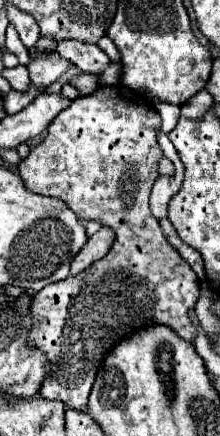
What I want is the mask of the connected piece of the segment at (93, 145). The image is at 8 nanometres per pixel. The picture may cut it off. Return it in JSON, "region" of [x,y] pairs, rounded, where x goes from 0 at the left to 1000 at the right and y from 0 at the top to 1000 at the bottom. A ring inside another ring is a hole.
{"region":[[[527,193],[455,197],[436,211],[327,229],[327,239],[245,271],[200,326],[164,335],[82,381],[82,399],[118,436],[182,450],[273,454],[364,509],[436,505],[445,514],[518,528],[518,560],[464,596],[427,601],[355,633],[191,661],[145,683],[136,716],[155,748],[127,761],[118,784],[136,798],[209,812],[209,867],[173,894],[182,913],[264,917],[309,936],[364,940],[400,927],[400,908],[473,817],[536,789],[545,775],[700,739],[755,743],[855,784],[882,784],[891,775],[891,748],[864,739],[855,711],[891,697],[909,674],[900,633],[755,550],[727,509],[691,495],[673,472],[691,422],[718,408],[718,372],[745,358],[709,317],[727,289],[727,261],[645,225],[636,211],[600,211],[573,197]]]}

